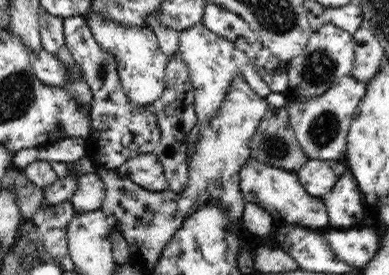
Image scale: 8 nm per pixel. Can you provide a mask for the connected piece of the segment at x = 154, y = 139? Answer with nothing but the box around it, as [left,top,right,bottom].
[63,17,162,170]

